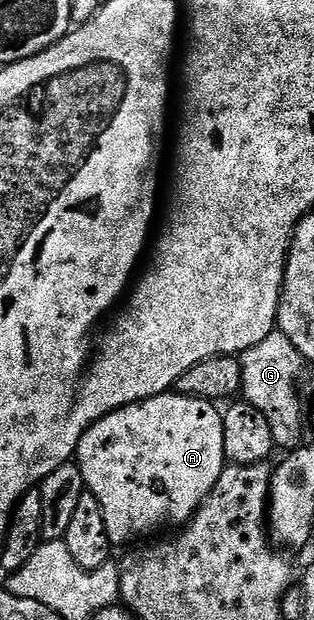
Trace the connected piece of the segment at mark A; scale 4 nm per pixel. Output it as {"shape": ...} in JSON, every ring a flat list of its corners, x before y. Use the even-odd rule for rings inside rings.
{"shape":[[176,392,160,394,154,398,125,406,121,410,112,410,110,414,103,416,95,424,91,424,79,440,75,461,83,472,86,491,93,494,95,500,99,500,99,508,103,508,103,520,107,520,107,536,110,543,114,547,125,546,128,542,135,541,140,534,149,534,152,530,163,529,164,526,181,528,193,521,193,516,197,513,201,502,211,492,211,488,215,488,219,476,225,471,227,465,225,449,223,448,223,414,214,403,202,398,188,398]]}

